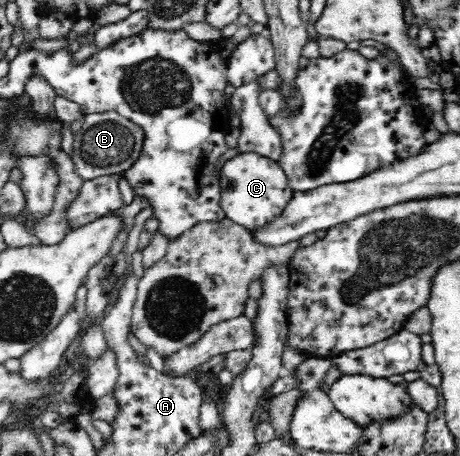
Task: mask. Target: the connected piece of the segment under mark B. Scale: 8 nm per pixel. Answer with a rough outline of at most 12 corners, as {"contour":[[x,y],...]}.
{"contour":[[116,111],[84,113],[70,158],[82,181],[136,160],[143,130]]}

